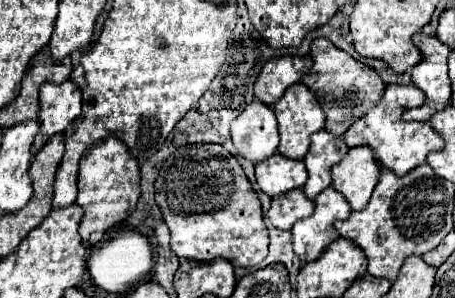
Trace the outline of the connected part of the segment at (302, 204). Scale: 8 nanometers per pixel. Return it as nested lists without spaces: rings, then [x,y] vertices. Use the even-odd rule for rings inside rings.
[[[295,189],[295,191],[273,197],[271,207],[267,211],[267,217],[273,223],[273,227],[283,229],[283,231],[291,231],[295,221],[313,215],[313,211],[315,211],[313,201],[307,199],[301,189]]]

